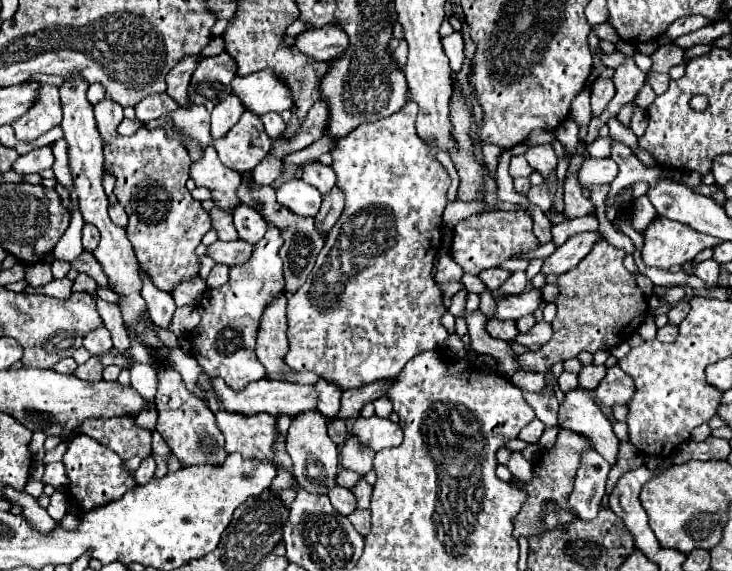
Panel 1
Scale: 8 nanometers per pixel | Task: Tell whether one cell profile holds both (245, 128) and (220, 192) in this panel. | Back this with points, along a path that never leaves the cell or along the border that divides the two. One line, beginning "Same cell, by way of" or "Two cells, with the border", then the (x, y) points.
Two cells, with the border (213, 145), (221, 162), (227, 168), (232, 168), (243, 175)

